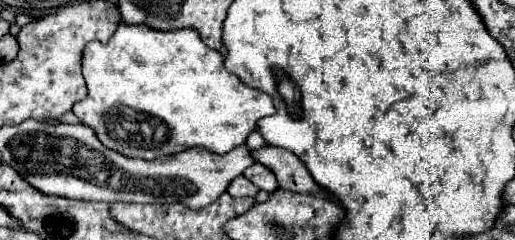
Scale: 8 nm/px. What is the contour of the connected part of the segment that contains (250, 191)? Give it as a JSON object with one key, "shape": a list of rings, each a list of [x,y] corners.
{"shape":[[[241,175],[227,187],[227,193],[233,195],[233,197],[255,197],[259,193],[259,189],[249,179],[245,179]]]}

